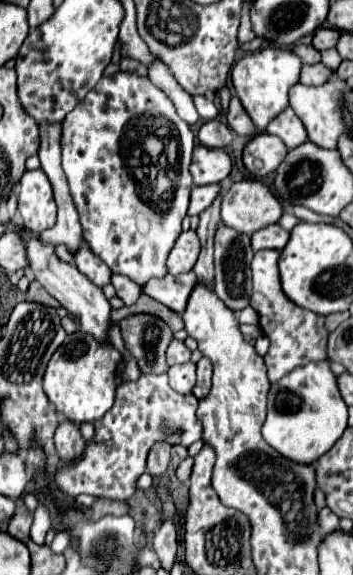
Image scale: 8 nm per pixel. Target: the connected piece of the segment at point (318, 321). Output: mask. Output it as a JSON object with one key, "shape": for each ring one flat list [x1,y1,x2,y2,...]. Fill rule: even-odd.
{"shape":[[262,249,262,253,256,253,254,259,252,259,252,297,250,297,250,305,260,315,262,333,270,339,270,351,264,357,270,381,278,381,286,373,290,373,292,369,302,367,310,361,326,359,326,341,328,341,328,331,324,327,324,317,316,315,312,311,306,311,306,309,300,309,298,305,294,305,282,293,280,277,278,277,278,257,280,257,280,251]]}

